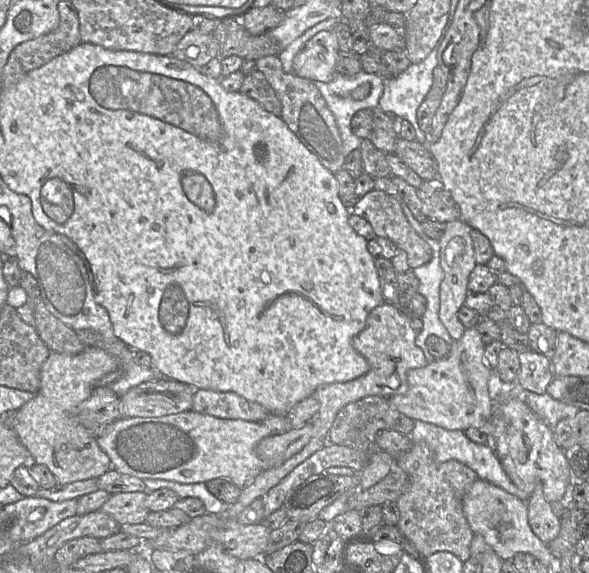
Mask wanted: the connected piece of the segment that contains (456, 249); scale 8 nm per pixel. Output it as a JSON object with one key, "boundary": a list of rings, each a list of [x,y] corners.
{"boundary":[[[462,219],[450,221],[446,223],[445,232],[439,240],[440,264],[444,272],[439,293],[439,319],[454,341],[460,339],[465,331],[465,327],[458,318],[458,310],[464,304],[468,293],[469,276],[477,264],[474,257],[471,229]]]}

